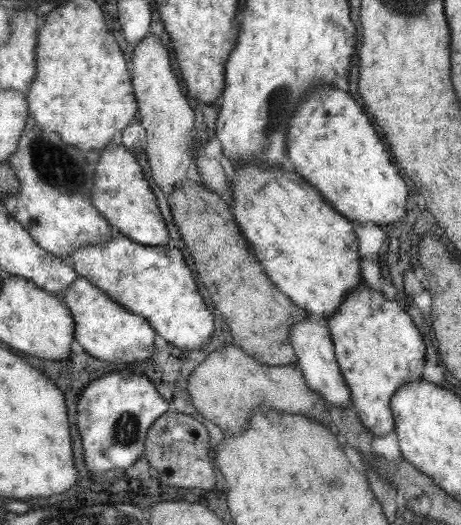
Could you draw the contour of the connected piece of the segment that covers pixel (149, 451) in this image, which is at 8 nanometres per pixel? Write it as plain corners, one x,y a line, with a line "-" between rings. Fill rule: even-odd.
167,412
157,417
153,421
148,434
145,437
143,456
147,460
151,472
159,472
161,478
157,478
161,484
165,486
177,486
177,488
203,488
203,490
211,490
215,486
216,475
215,467
212,466
211,458
213,450
209,446
209,434
205,426
199,424
192,416
177,414
177,412

